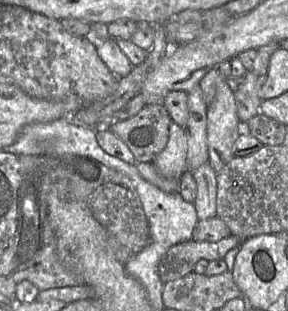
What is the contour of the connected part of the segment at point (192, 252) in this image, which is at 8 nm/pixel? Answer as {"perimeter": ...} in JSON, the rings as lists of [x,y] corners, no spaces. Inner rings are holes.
{"perimeter":[[[230,235],[218,242],[188,241],[171,247],[160,259],[158,273],[165,284],[193,272],[195,264],[201,260],[223,259],[231,249],[242,244],[241,238]]]}

